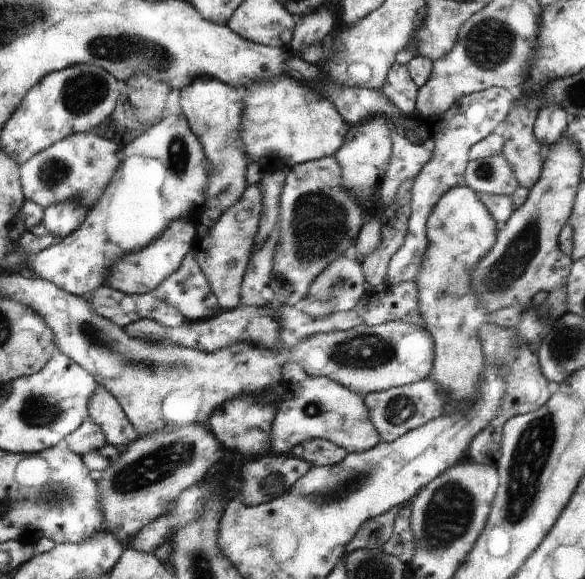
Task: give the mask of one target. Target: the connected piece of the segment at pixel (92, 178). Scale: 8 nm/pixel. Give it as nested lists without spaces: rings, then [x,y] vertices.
[[[92,132],[69,135],[20,165],[21,187],[25,199],[43,208],[57,203],[77,202],[90,209],[106,191],[113,175],[122,167],[124,159],[124,148],[114,140]]]

